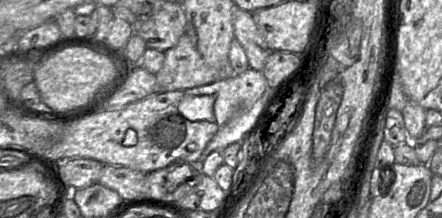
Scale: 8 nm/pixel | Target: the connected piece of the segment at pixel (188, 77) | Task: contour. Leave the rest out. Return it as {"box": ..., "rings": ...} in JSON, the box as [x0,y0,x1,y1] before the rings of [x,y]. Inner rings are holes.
{"box":[155,33,235,92],"rings":[[[186,33],[180,38],[175,47],[165,51],[164,53],[164,64],[155,74],[159,92],[199,87],[235,76],[231,65],[230,67],[224,67],[224,69],[216,69],[207,64]]]}

